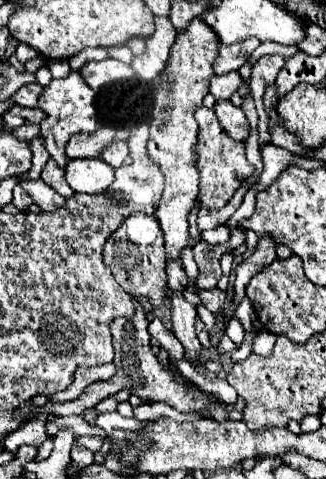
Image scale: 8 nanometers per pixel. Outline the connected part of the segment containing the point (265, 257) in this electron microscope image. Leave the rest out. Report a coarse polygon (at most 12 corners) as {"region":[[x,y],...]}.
{"region":[[261,236],[255,252],[235,270],[235,298],[225,320],[245,296],[247,282],[275,260],[275,240]]}

